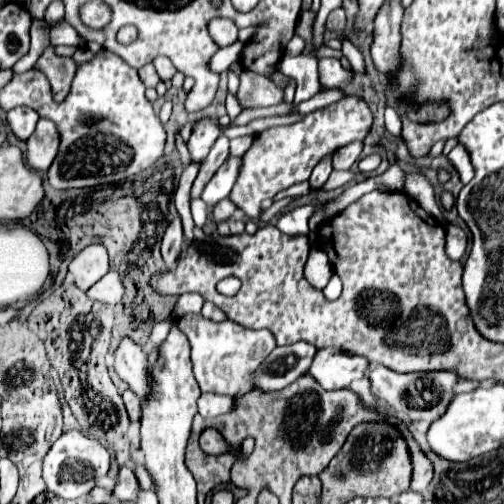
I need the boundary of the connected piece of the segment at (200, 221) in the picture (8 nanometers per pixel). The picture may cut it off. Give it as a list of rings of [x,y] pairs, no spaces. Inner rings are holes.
[[[193,199],[191,201],[191,213],[193,213],[193,219],[195,219],[195,227],[203,229],[205,223],[207,223],[207,205],[201,199]]]

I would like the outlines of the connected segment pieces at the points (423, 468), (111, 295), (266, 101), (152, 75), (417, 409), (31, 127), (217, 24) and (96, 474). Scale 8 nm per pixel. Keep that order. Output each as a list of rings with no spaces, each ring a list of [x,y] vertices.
[[[407,439],[409,449],[411,449],[411,461],[413,461],[413,481],[411,489],[417,493],[423,493],[427,485],[433,479],[433,463],[427,459],[427,455],[421,451],[415,439]]]
[[[109,271],[103,279],[99,279],[99,283],[95,283],[87,291],[87,295],[91,299],[101,301],[101,303],[109,303],[109,305],[117,305],[123,299],[123,293],[125,293],[123,281],[121,281],[119,273],[115,273],[115,271]]]
[[[249,69],[239,71],[239,89],[237,89],[237,101],[243,109],[253,107],[269,107],[283,101],[283,91],[275,87],[271,79],[265,75],[257,75]]]
[[[152,63],[141,67],[138,73],[146,88],[155,88],[160,82],[160,77]]]
[[[375,367],[371,371],[371,391],[377,399],[385,399],[397,415],[407,415],[409,419],[437,421],[445,415],[449,403],[455,397],[455,385],[459,375],[455,371],[425,371],[425,373],[397,373],[387,367]]]
[[[15,107],[7,113],[7,121],[9,121],[11,131],[17,135],[17,139],[27,141],[37,127],[39,115],[29,107]]]
[[[211,19],[209,21],[209,35],[213,37],[213,41],[219,45],[219,47],[227,47],[231,45],[235,39],[237,39],[237,25],[231,21],[231,19]]]
[[[63,431],[63,435],[53,443],[43,461],[43,477],[47,487],[65,499],[79,499],[95,487],[95,481],[107,475],[111,465],[111,453],[95,439],[85,435],[83,431]]]

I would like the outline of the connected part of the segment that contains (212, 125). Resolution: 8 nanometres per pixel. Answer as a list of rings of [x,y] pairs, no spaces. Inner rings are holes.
[[[215,119],[197,121],[197,125],[193,129],[193,135],[187,141],[191,163],[201,163],[209,155],[209,151],[211,151],[213,143],[217,141],[219,135],[221,135],[221,129],[219,129]]]

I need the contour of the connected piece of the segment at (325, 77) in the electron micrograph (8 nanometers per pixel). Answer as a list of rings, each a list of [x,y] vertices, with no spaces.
[[[325,57],[319,59],[319,81],[329,89],[343,89],[353,81],[353,71],[343,69],[339,59]]]

